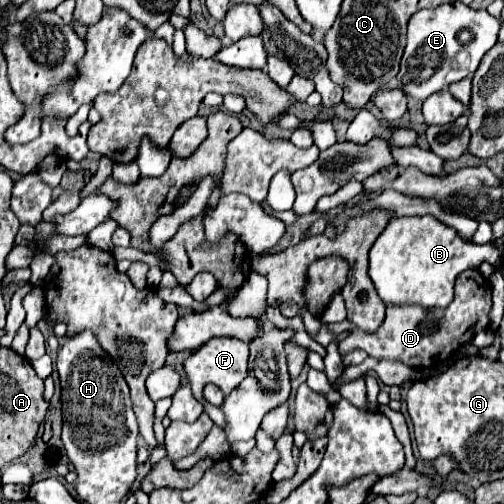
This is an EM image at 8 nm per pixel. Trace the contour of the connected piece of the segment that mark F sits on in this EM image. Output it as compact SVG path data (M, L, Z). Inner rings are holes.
M212 338L202 348L192 352L184 362L184 370L188 374L192 392L198 400L202 400L202 388L208 382L216 384L228 396L246 378L246 366L248 366L248 344L238 338Z

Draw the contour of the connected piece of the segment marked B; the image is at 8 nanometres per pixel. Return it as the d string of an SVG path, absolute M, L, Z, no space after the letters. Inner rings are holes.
M394 216L384 232L370 248L368 274L384 304L418 304L424 308L448 306L454 296L454 280L468 268L478 268L482 262L496 266L500 252L494 242L470 244L452 228L432 216Z

